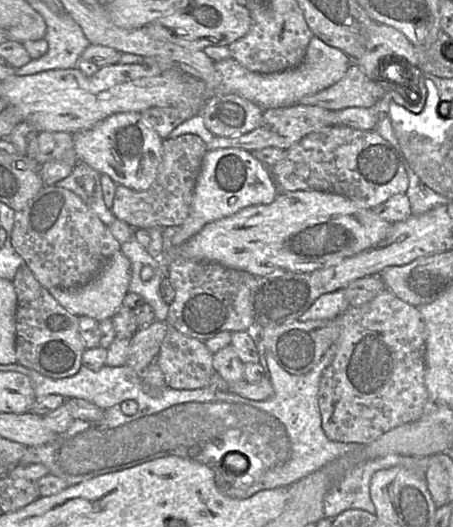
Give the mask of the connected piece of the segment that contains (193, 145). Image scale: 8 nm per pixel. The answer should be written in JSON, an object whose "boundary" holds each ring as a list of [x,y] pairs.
{"boundary":[[[185,134],[174,139],[167,138],[163,140],[162,161],[157,177],[147,190],[135,191],[123,185],[116,186],[110,210],[117,219],[138,229],[136,240],[145,249],[150,244],[146,229],[180,226],[188,217],[196,182],[208,151],[207,145],[197,135]]]}

